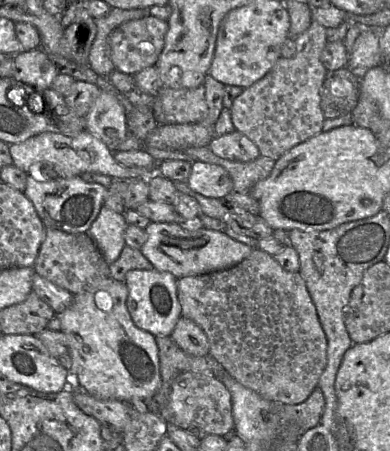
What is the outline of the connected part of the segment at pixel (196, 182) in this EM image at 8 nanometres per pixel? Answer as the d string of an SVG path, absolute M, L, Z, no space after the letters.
M202 161L191 163L187 184L193 191L210 198L224 197L233 188L232 178L226 169Z

